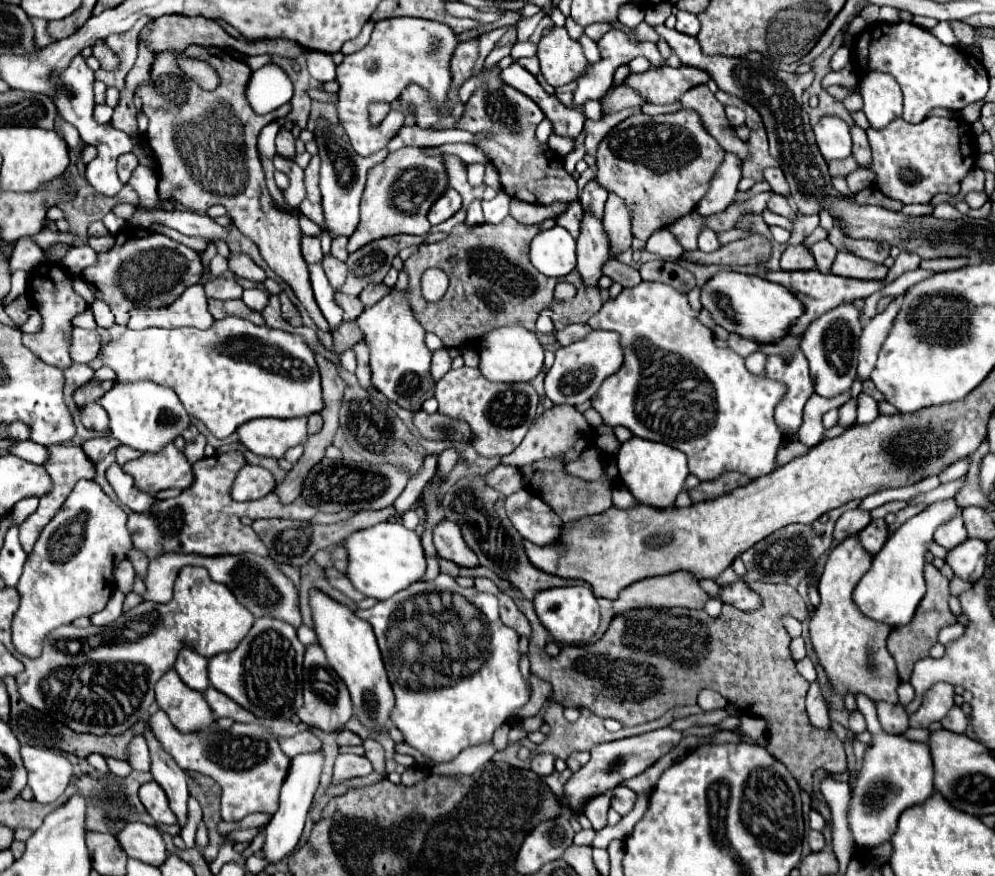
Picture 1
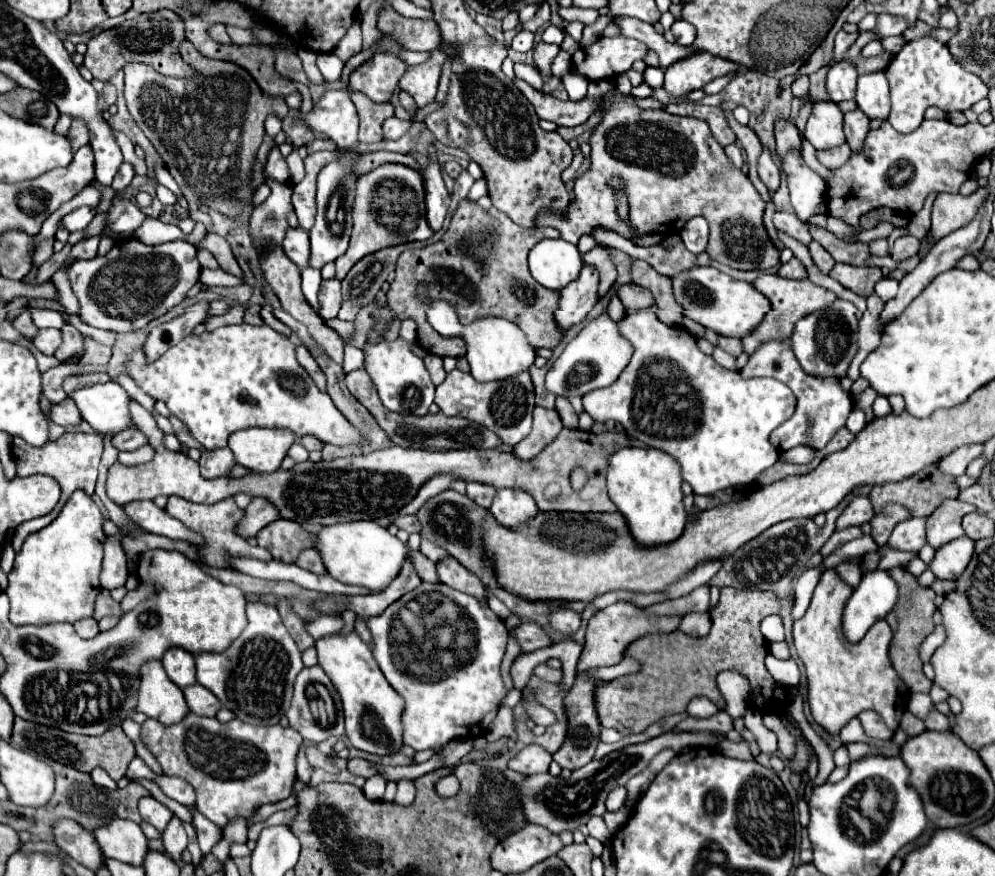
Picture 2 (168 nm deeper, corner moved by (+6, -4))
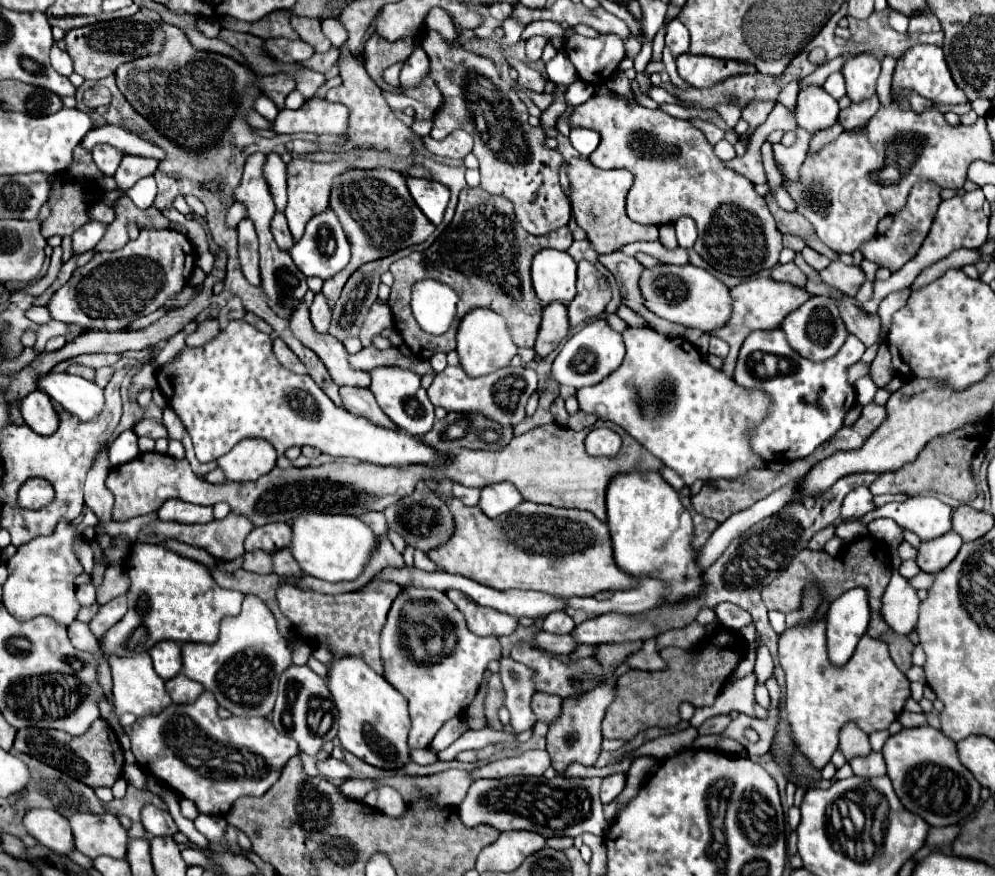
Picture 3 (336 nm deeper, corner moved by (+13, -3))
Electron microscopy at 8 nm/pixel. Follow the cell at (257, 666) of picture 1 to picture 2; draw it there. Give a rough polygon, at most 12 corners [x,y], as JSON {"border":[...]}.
{"border":[[246,606],[196,680],[248,724],[288,710],[304,668],[276,606]]}

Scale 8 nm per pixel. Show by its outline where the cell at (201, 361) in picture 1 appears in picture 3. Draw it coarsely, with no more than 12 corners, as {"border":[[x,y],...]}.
{"border":[[231,321],[157,367],[201,463],[243,439],[375,465],[443,453],[337,407]]}

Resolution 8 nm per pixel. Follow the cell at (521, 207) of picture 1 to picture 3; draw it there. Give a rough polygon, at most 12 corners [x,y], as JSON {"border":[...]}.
{"border":[[597,87],[571,127],[601,133],[595,167],[633,171],[627,215],[699,229],[713,269],[779,263],[751,181],[701,129]]}

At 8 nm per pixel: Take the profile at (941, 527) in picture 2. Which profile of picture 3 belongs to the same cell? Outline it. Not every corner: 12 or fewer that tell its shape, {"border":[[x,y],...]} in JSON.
{"border":[[937,497],[887,503],[863,521],[889,517],[931,541],[951,531],[953,509]]}

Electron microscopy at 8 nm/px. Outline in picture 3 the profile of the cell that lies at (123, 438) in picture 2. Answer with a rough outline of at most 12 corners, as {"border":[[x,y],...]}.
{"border":[[155,419],[137,423],[139,437],[169,437],[167,427]]}

